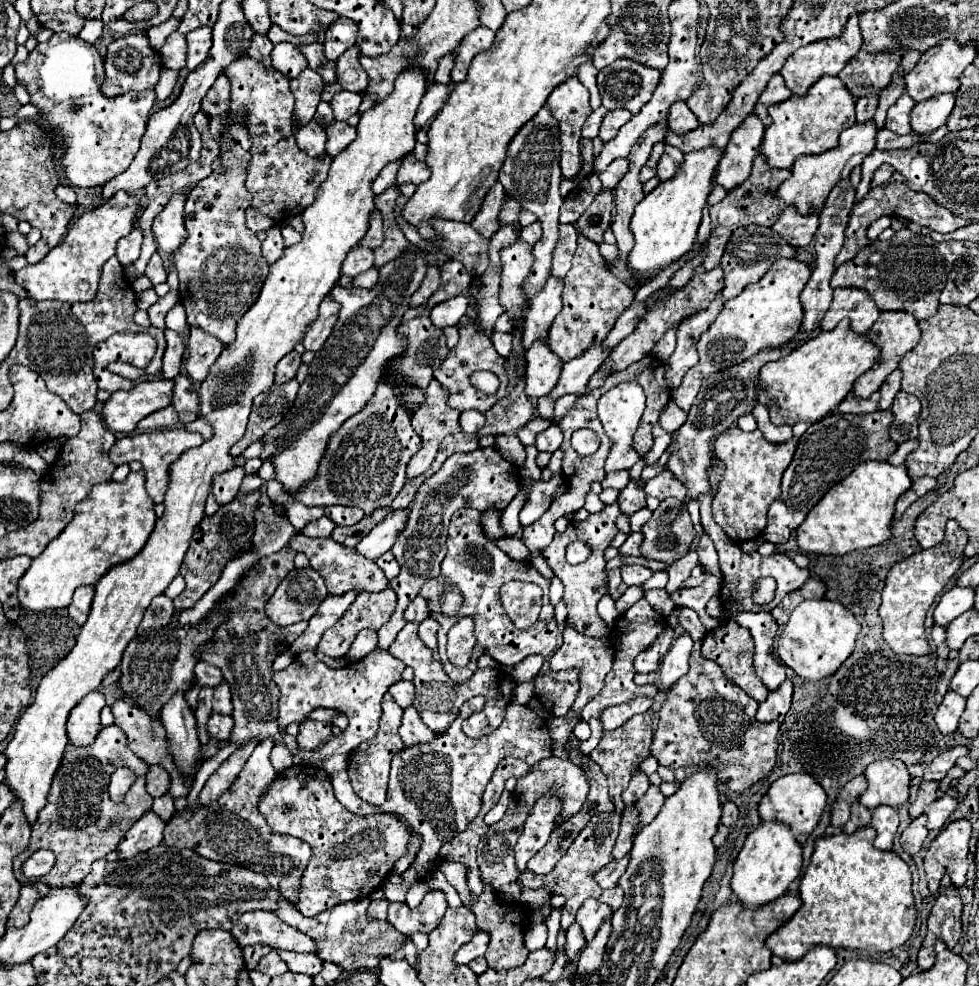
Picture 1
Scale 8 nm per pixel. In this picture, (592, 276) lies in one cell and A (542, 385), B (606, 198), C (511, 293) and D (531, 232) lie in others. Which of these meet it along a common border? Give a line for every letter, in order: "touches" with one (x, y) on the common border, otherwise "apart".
A: touches (553, 351)
B: touches (589, 239)
C: apart
D: apart

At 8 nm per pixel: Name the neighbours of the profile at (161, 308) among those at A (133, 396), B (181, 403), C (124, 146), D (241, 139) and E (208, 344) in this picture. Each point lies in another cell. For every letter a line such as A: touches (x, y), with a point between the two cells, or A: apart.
A: apart
B: apart
C: apart
D: touches (178, 291)
E: apart

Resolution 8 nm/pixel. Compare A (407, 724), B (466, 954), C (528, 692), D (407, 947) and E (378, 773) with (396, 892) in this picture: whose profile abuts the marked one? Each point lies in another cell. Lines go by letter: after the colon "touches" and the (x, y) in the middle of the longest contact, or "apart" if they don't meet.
A: touches (420, 742)
B: apart
C: touches (520, 703)
D: apart
E: touches (387, 784)

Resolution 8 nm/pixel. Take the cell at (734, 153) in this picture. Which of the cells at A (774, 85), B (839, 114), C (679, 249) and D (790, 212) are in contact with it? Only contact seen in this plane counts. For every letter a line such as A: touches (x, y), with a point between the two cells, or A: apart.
A: touches (760, 119)
B: touches (761, 141)
C: touches (718, 161)
D: apart

